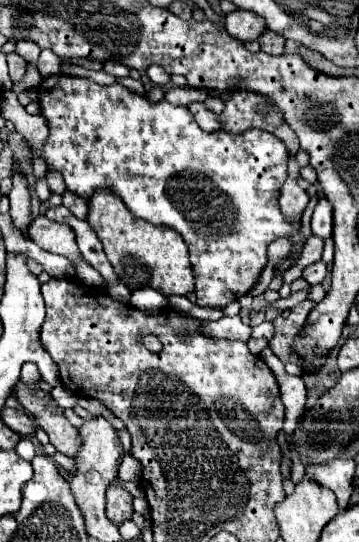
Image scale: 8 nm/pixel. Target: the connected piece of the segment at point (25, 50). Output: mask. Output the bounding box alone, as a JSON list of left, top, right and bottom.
[16,41,40,63]

